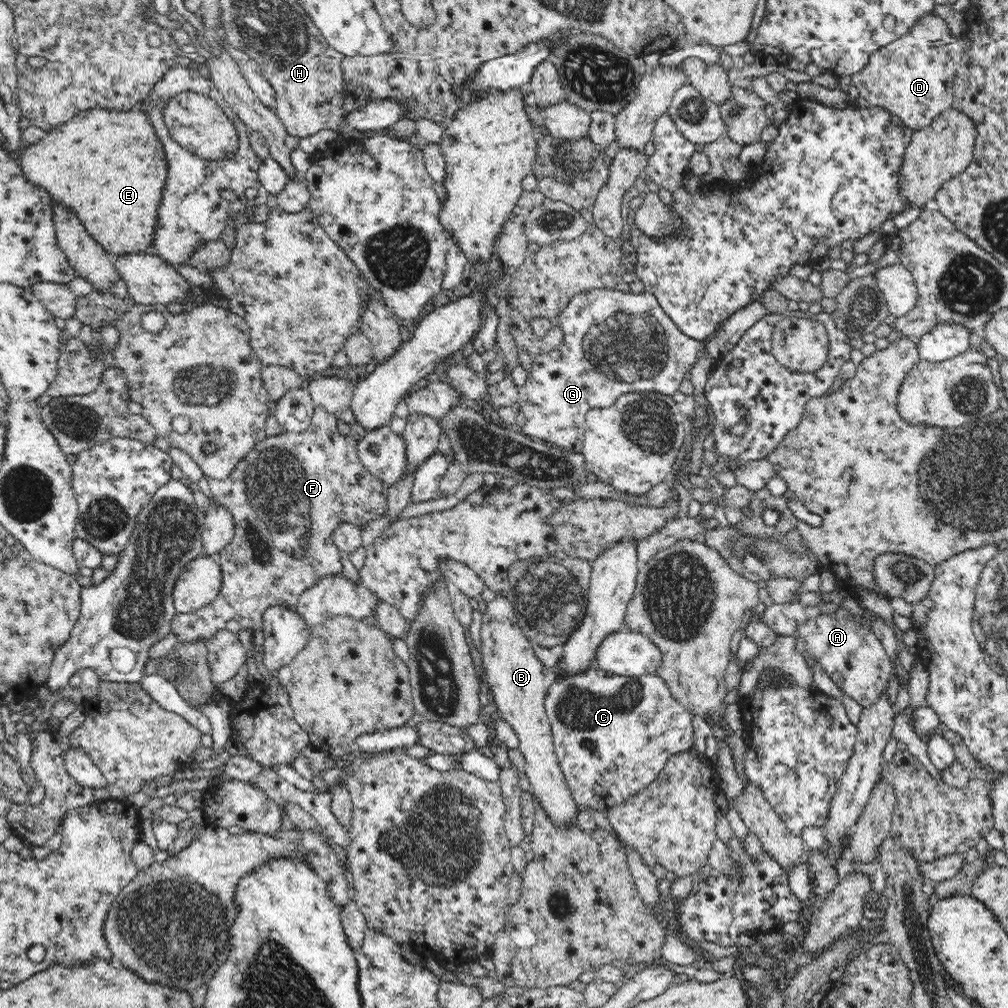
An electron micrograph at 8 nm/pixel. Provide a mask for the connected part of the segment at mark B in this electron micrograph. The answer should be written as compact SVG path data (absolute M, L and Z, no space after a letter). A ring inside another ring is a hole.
M498 594L492 601L482 605L481 656L482 669L494 696L497 714L514 730L519 738L519 750L526 763L525 774L530 791L547 817L560 829L578 827L576 821L578 803L572 797L564 773L560 769L551 725L546 713L545 697L550 682L544 680L544 665L534 655L531 641L522 632L514 612L510 596Z

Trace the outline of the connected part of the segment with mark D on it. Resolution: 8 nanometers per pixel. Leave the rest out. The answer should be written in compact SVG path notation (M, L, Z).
M924 14L908 34L872 52L864 68L851 75L851 84L871 106L889 110L908 128L918 131L953 106L953 87L964 54L965 37L953 36L942 17Z

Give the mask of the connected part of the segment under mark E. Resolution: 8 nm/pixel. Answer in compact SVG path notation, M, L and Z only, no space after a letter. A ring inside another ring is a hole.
M92 108L80 112L53 129L46 131L37 143L22 150L18 161L24 178L41 186L56 203L74 210L88 235L111 256L149 252L154 244L158 206L168 176L163 146L149 121L149 115L138 109L107 110Z

